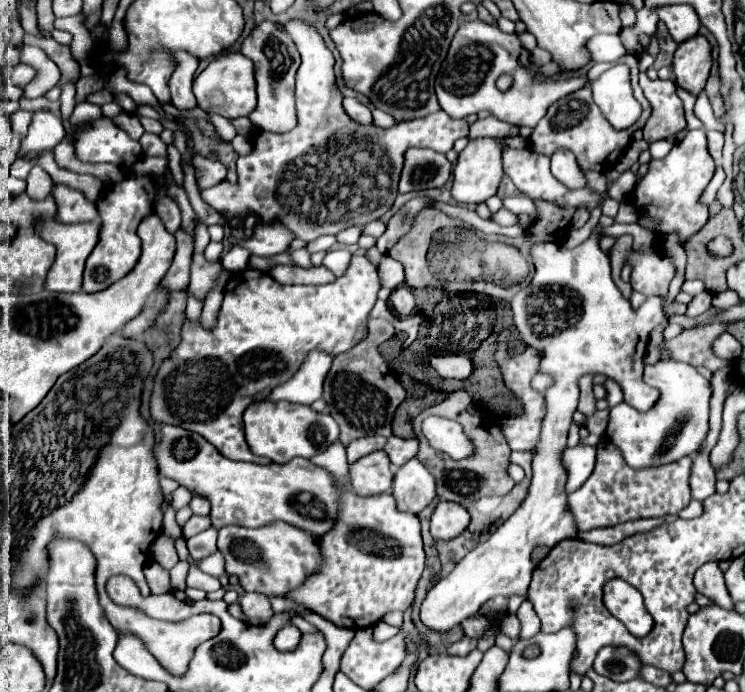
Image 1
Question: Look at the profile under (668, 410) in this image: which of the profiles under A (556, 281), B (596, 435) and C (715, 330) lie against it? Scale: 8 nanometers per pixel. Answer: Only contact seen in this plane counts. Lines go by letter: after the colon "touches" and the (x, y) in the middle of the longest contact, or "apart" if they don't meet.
A: touches (651, 387)
B: touches (607, 425)
C: touches (683, 361)

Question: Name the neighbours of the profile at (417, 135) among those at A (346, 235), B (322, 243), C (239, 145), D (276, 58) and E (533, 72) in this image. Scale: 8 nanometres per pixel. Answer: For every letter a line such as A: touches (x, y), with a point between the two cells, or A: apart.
A: touches (349, 227)
B: touches (322, 235)
C: touches (252, 148)
D: touches (294, 90)
E: touches (449, 115)

